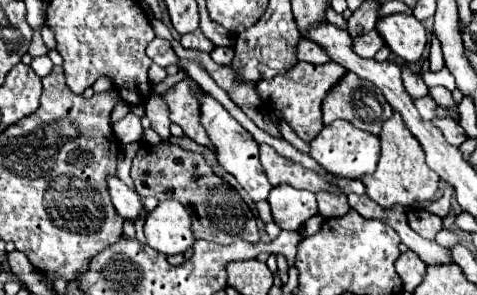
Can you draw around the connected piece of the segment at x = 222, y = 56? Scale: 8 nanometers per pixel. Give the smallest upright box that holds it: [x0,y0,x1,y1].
[211,46,235,64]

